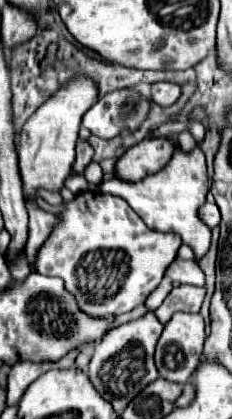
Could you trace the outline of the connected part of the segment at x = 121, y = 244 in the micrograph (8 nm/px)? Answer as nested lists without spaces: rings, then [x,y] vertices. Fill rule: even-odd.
[[[82,192],[78,194],[62,212],[62,222],[54,228],[52,236],[44,242],[44,248],[40,248],[40,256],[36,260],[36,270],[44,276],[58,276],[64,280],[64,286],[68,292],[74,294],[78,308],[92,316],[92,318],[116,318],[124,312],[134,310],[136,306],[144,304],[148,294],[162,282],[164,272],[168,264],[176,258],[178,248],[182,246],[182,238],[174,232],[156,232],[150,230],[140,216],[128,206],[126,200],[112,194],[100,194],[100,192]],[[110,252],[110,262],[124,262],[126,270],[118,272],[120,286],[114,296],[106,298],[102,304],[88,302],[88,296],[78,288],[76,280],[76,266],[78,262],[88,254],[106,254]]]

